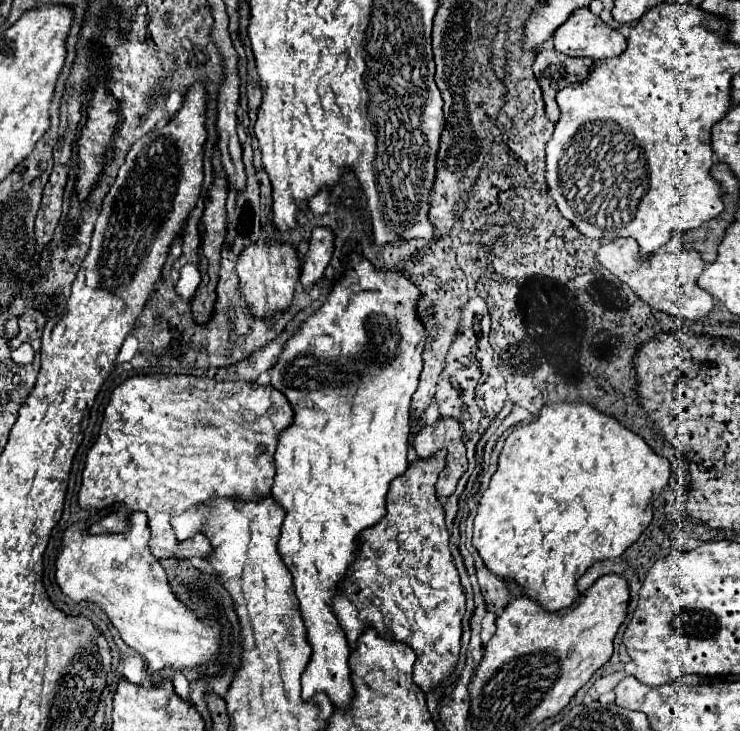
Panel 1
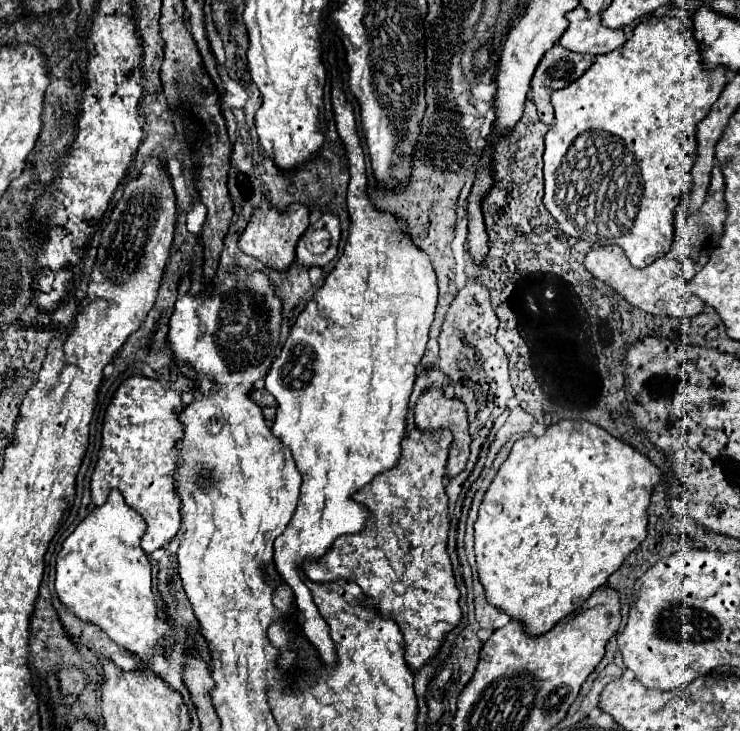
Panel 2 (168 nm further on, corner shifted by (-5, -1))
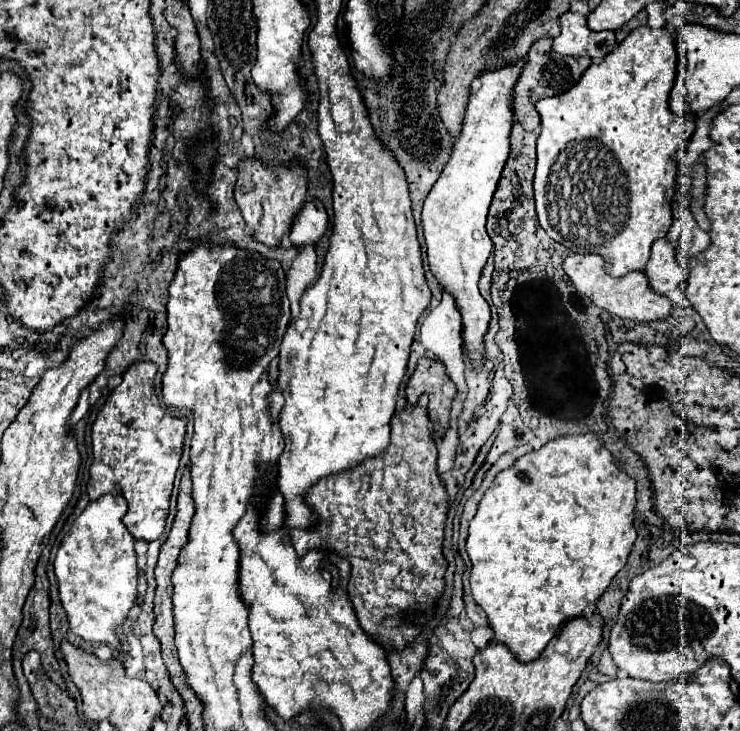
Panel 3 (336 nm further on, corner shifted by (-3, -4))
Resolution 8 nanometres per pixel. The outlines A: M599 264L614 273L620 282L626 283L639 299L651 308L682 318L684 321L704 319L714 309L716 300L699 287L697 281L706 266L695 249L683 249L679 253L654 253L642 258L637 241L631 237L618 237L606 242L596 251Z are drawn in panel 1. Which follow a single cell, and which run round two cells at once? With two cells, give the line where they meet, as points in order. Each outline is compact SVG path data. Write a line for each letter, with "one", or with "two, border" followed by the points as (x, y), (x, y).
A: one

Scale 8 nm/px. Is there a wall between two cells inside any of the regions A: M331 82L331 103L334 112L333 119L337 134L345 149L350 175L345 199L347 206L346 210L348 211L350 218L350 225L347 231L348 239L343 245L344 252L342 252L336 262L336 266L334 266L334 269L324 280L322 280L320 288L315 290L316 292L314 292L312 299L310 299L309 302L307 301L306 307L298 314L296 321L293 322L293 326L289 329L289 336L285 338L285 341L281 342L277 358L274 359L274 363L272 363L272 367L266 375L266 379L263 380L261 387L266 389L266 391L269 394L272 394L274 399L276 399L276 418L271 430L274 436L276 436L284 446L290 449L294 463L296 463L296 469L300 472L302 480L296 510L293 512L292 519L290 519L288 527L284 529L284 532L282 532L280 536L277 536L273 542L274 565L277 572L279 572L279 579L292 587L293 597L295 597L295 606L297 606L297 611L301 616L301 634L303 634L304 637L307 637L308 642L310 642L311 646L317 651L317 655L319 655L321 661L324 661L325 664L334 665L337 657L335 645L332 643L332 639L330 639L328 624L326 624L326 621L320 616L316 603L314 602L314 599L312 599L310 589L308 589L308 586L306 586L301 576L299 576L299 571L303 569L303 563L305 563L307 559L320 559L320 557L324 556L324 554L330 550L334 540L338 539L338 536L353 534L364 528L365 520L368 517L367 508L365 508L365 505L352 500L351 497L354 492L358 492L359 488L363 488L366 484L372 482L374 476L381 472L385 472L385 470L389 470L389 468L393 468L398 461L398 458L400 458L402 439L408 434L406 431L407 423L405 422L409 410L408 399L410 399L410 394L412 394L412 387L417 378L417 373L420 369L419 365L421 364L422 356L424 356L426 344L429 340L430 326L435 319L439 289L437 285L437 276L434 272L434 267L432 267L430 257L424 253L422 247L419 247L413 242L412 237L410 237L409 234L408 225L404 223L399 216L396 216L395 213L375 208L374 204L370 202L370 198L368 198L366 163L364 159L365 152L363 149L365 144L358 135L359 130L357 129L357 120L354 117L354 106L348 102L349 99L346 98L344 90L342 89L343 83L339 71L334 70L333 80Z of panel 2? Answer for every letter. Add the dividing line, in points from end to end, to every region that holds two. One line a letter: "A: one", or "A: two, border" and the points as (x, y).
A: one

